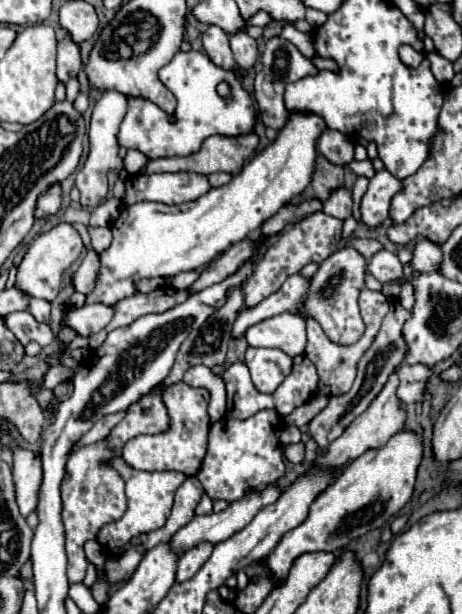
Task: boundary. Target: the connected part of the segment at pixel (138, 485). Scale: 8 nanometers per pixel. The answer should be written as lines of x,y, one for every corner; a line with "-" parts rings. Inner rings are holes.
120,455
112,457
104,465
115,468
124,479
125,494
128,503
126,515
122,519
118,519
118,521
114,521
110,525
104,525
98,531
96,541
104,549
110,549
112,551
112,549
118,549
118,547
130,543
130,539
134,539
134,537
138,537
142,533
150,533
154,529
160,529
166,523
166,519
170,515
170,509
172,509
174,493
186,481
186,475
184,473
174,473
174,471
154,471
154,473
138,471
138,469
132,469
130,465
126,465

